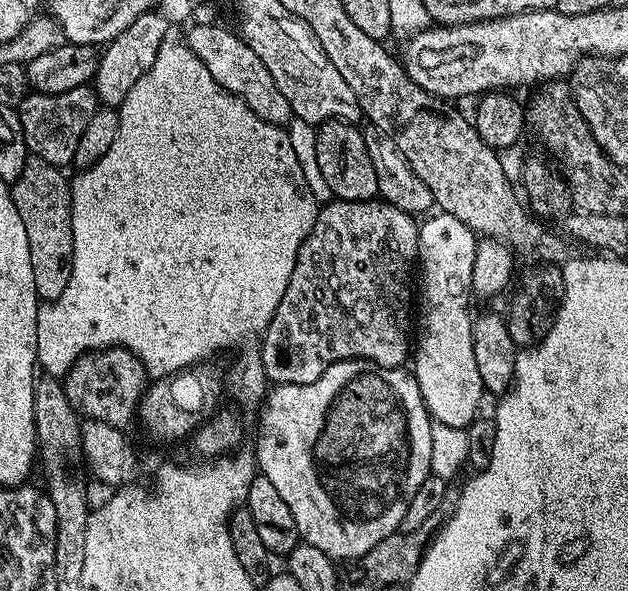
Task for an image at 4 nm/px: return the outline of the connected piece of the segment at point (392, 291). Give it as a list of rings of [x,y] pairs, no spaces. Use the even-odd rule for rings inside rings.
[[[338,198],[332,199],[330,202],[324,203],[320,207],[319,213],[317,214],[317,222],[313,226],[313,230],[305,238],[305,242],[301,242],[299,247],[299,253],[295,259],[295,265],[293,266],[293,274],[289,278],[289,286],[285,286],[285,294],[281,298],[281,302],[277,306],[277,310],[273,314],[273,318],[269,322],[267,331],[262,333],[261,341],[263,340],[263,345],[257,348],[259,353],[259,361],[263,364],[263,373],[267,375],[268,381],[272,385],[276,384],[308,384],[309,382],[317,382],[317,378],[321,378],[321,374],[325,374],[325,370],[329,370],[329,366],[333,366],[337,362],[342,360],[369,360],[376,368],[403,368],[406,365],[406,360],[408,363],[409,353],[413,348],[413,336],[411,336],[407,331],[412,331],[413,328],[413,312],[411,316],[411,288],[413,292],[413,280],[411,284],[411,272],[413,276],[413,269],[417,264],[417,257],[419,255],[419,224],[417,223],[416,217],[410,212],[403,212],[397,206],[387,203],[386,200],[382,198],[376,198],[374,200],[340,200]]]

